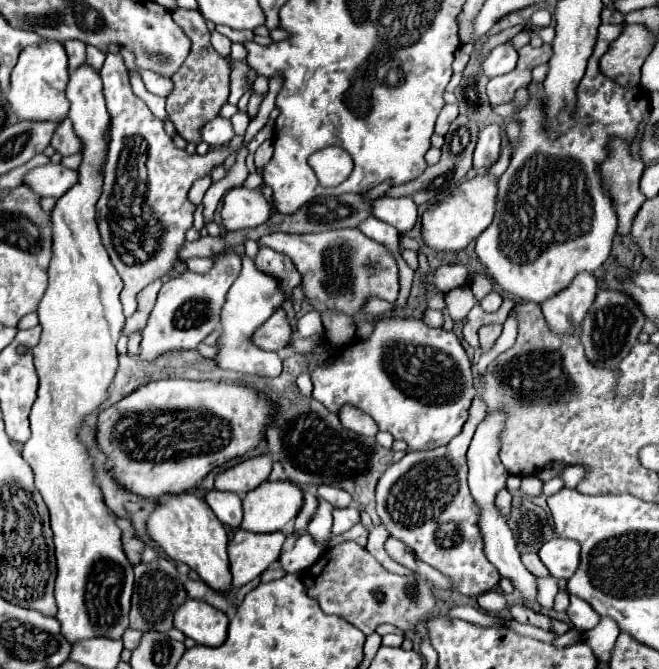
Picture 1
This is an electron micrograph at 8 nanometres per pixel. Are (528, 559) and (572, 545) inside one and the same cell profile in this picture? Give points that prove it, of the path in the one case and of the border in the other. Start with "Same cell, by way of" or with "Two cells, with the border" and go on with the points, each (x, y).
Two cells, with the border (538, 553), (540, 560), (542, 560), (542, 562), (545, 564), (545, 567), (548, 568), (551, 576)

